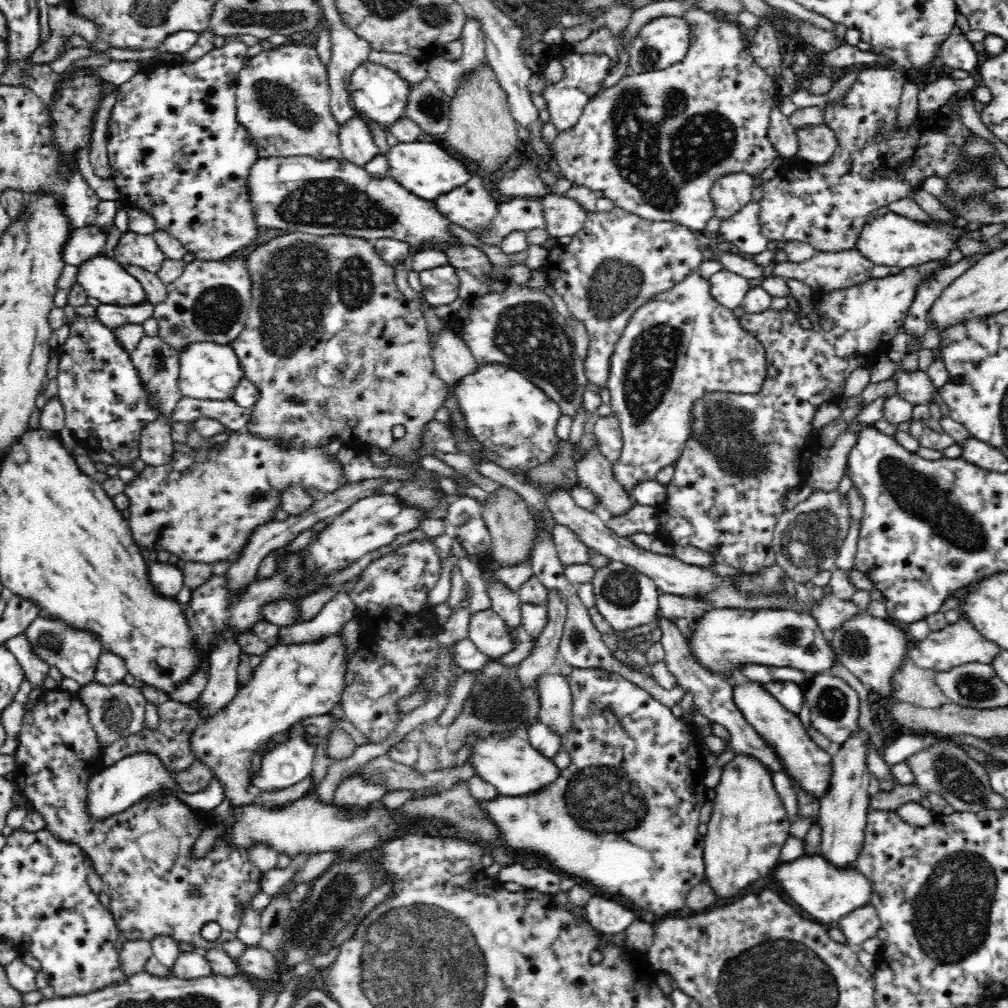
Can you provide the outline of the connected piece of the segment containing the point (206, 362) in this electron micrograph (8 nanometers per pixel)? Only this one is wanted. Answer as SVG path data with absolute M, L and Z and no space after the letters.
M190 342L178 350L178 364L180 367L178 389L184 397L200 400L230 399L232 392L244 377L238 357L231 345L217 342Z

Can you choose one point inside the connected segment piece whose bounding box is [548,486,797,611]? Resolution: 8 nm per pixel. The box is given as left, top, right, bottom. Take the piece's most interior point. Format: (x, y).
(675, 577)

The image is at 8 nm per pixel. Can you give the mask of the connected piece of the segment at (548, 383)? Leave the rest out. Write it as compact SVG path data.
M526 265L514 266L499 278L506 285L504 291L490 291L485 295L471 298L462 304L461 323L454 330L464 339L469 350L480 365L504 365L516 370L540 387L554 402L558 402L564 415L575 417L578 406L583 404L583 394L587 390L584 363L576 353L574 329L554 307L552 298L542 291L526 289L524 282L530 278L531 269Z

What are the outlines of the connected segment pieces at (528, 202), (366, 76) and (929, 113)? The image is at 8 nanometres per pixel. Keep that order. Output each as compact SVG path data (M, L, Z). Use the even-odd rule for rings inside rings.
M504 199L496 208L496 216L484 228L474 228L472 234L490 246L500 246L501 242L514 231L545 228L540 199Z
M364 62L352 71L347 81L347 91L355 110L358 113L364 112L370 121L378 123L384 130L405 117L411 90L412 84L401 78L392 68L376 62Z
M970 74L964 79L954 79L952 76L938 77L933 81L924 79L920 85L918 120L933 117L936 111L946 106L946 100L952 96L971 96L976 86L982 85L982 82L978 74Z

